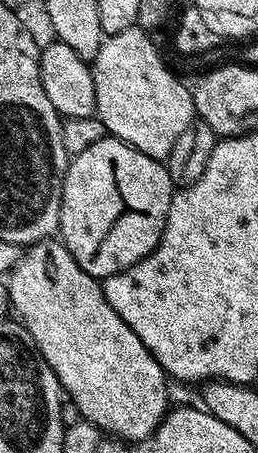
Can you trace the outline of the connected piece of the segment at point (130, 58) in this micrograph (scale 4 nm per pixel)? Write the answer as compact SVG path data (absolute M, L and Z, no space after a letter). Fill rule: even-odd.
M137 26L130 30L122 30L122 34L114 34L105 39L104 45L90 64L94 78L95 115L103 122L107 135L115 136L117 140L137 148L142 154L164 162L167 161L170 150L174 150L174 142L178 142L182 130L186 130L186 126L192 124L196 116L196 107L192 101L192 88L184 85L164 65L155 42L148 36L151 35Z

